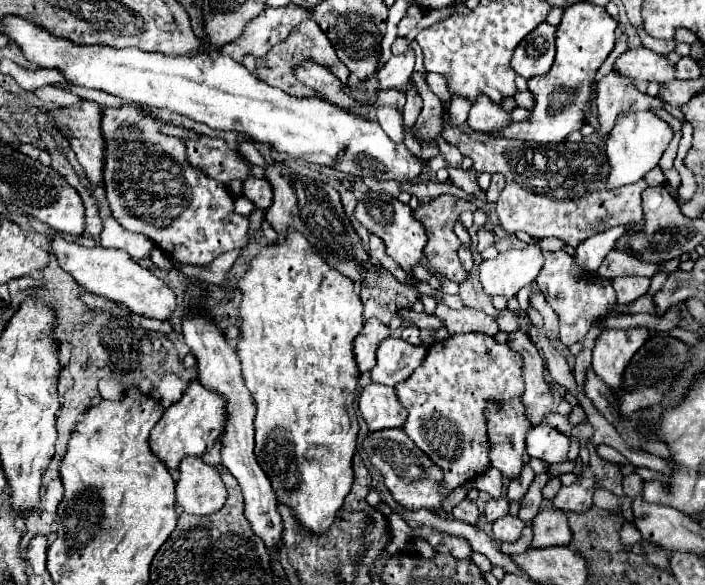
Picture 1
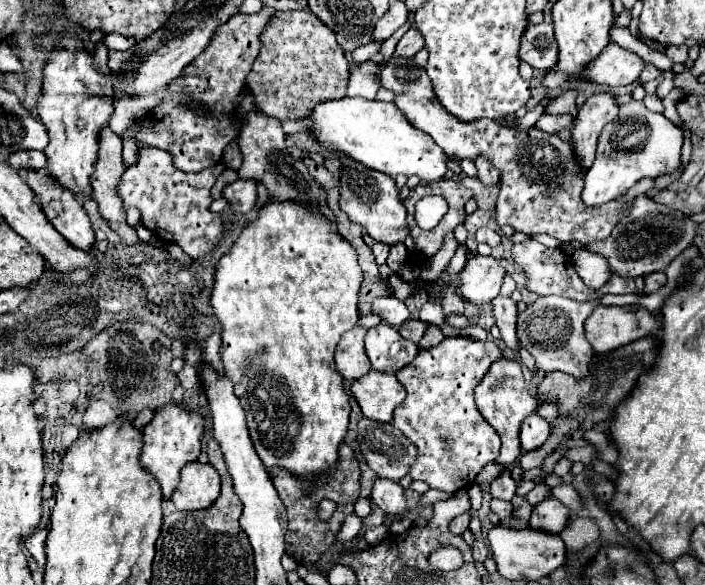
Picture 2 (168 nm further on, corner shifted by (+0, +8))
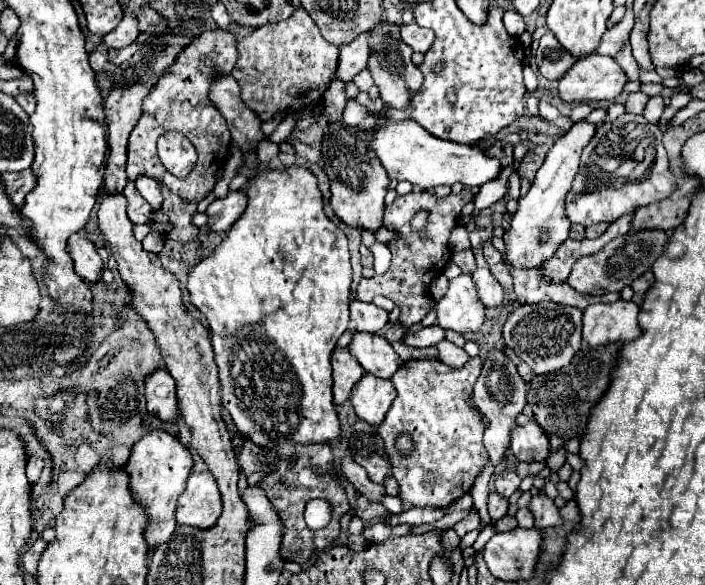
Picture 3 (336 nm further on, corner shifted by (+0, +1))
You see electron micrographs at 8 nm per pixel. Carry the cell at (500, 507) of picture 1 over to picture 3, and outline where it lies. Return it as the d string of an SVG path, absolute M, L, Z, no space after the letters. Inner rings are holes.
M503 471L497 475L495 479L495 491L499 495L503 495L505 499L509 499L521 485L521 477L517 473L511 473L511 471Z

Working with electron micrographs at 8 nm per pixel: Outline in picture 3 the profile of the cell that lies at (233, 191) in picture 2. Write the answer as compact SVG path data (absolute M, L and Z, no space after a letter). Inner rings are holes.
M229 191L227 197L215 199L205 211L209 215L209 227L213 231L229 231L233 221L237 221L237 217L245 211L245 205L247 195L243 191Z

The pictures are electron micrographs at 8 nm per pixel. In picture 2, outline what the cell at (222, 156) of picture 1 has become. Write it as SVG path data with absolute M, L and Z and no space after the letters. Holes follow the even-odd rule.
M263 8L257 14L237 14L221 24L205 50L185 66L175 82L169 84L169 98L163 98L159 106L151 108L141 118L141 130L135 136L137 146L167 150L173 156L173 166L181 172L201 172L215 166L221 160L223 148L237 136L231 124L232 120L237 119L237 96L241 94L245 76L259 54L261 30L273 14L275 10ZM181 94L189 94L189 98L199 102L203 110L209 110L209 116L193 114L193 110L185 106L185 96Z

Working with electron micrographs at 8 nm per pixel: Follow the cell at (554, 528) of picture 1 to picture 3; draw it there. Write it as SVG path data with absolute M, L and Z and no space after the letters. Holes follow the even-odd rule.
M543 493L533 495L533 499L529 503L529 509L531 509L533 517L535 517L535 527L537 529L547 529L547 527L563 525L563 519L561 519L559 509L555 507L553 499L549 499Z

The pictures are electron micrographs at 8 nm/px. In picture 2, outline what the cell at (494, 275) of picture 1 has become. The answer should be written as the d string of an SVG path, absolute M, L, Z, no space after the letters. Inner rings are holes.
M475 256L467 260L455 282L455 294L473 306L491 302L503 284L505 270L493 256Z

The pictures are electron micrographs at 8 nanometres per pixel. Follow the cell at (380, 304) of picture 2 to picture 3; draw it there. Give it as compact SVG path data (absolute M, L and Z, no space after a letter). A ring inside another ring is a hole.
M351 301L349 305L351 319L355 321L357 331L367 331L367 333L377 333L389 323L389 313L373 303L363 303L363 301Z

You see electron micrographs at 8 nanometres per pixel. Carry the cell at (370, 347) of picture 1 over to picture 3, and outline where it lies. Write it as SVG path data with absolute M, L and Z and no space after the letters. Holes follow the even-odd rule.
M347 347L335 349L331 355L333 365L333 401L335 405L341 405L349 399L353 385L363 377L361 365L357 365L357 359L349 353Z

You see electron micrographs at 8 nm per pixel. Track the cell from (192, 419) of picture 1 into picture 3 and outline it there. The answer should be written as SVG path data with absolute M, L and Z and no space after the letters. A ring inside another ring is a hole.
M153 429L149 431L137 445L131 449L131 457L127 461L127 471L131 477L131 491L133 497L147 507L149 511L149 527L145 529L145 539L149 547L157 547L159 543L167 541L175 531L175 505L179 495L185 491L187 477L193 467L191 449L185 447L179 437L163 431Z

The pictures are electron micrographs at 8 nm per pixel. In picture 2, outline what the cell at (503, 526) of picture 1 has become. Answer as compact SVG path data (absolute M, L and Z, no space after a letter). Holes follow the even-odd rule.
M493 498L491 500L491 510L499 516L499 518L509 518L511 516L511 512L513 512L513 506L511 506L511 502L507 502L507 500L499 500L499 498Z

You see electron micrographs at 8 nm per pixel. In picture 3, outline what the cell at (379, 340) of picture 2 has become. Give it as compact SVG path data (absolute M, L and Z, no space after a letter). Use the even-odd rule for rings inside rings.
M355 333L353 341L349 343L349 351L357 357L365 373L381 379L389 379L403 363L393 351L391 343L377 333Z

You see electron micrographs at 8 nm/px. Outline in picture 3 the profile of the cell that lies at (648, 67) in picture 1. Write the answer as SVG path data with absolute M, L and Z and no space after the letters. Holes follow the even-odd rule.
M593 53L577 59L561 77L559 95L563 101L613 101L623 93L627 75L613 57Z

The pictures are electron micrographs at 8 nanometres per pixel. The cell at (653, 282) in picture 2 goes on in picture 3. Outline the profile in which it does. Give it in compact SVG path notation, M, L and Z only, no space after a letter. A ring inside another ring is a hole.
M649 271L649 273L641 275L637 281L633 281L633 291L635 291L637 295L643 295L649 287L653 287L653 281L655 281L655 277L653 277L653 273Z

